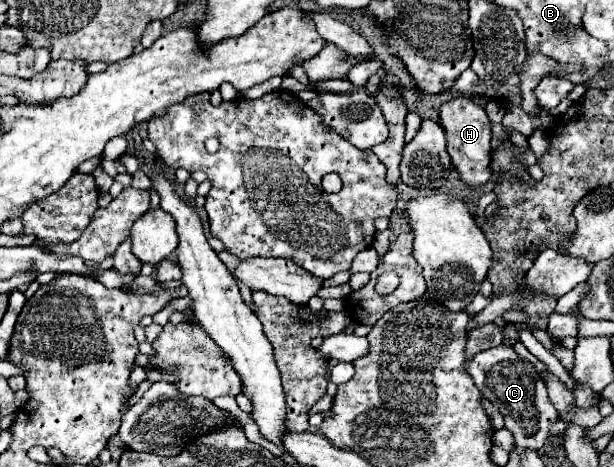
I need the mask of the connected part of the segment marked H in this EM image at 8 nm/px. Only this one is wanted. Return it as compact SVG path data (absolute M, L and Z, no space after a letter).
M455 98L441 108L441 126L447 132L447 152L459 180L471 188L483 186L491 178L491 122L485 110L469 98Z

